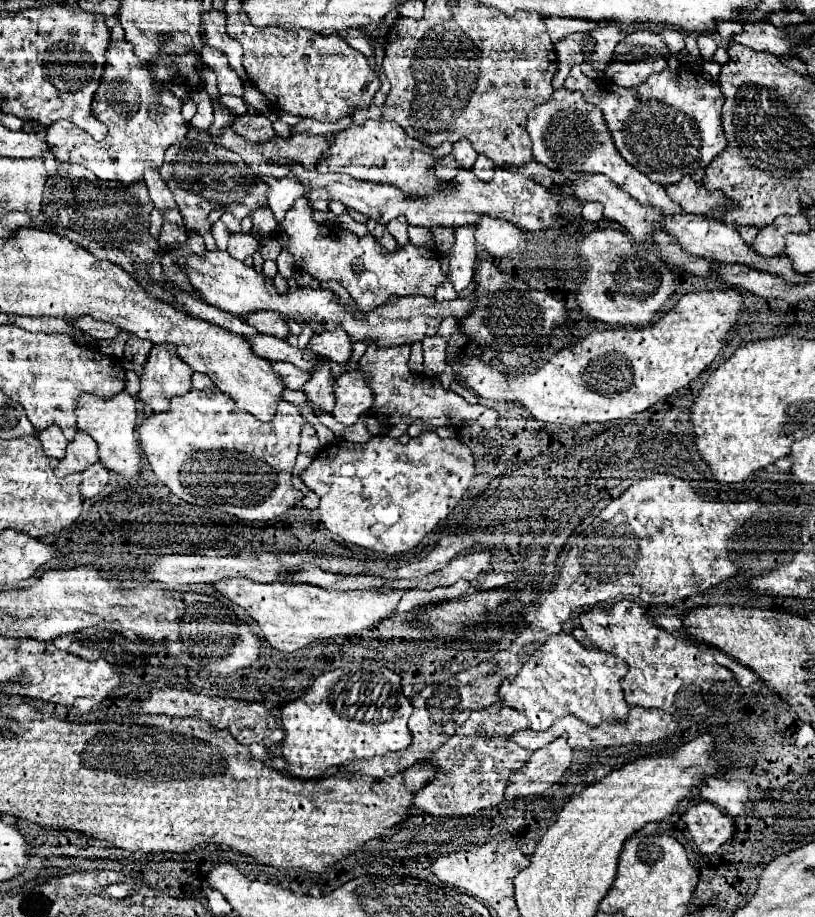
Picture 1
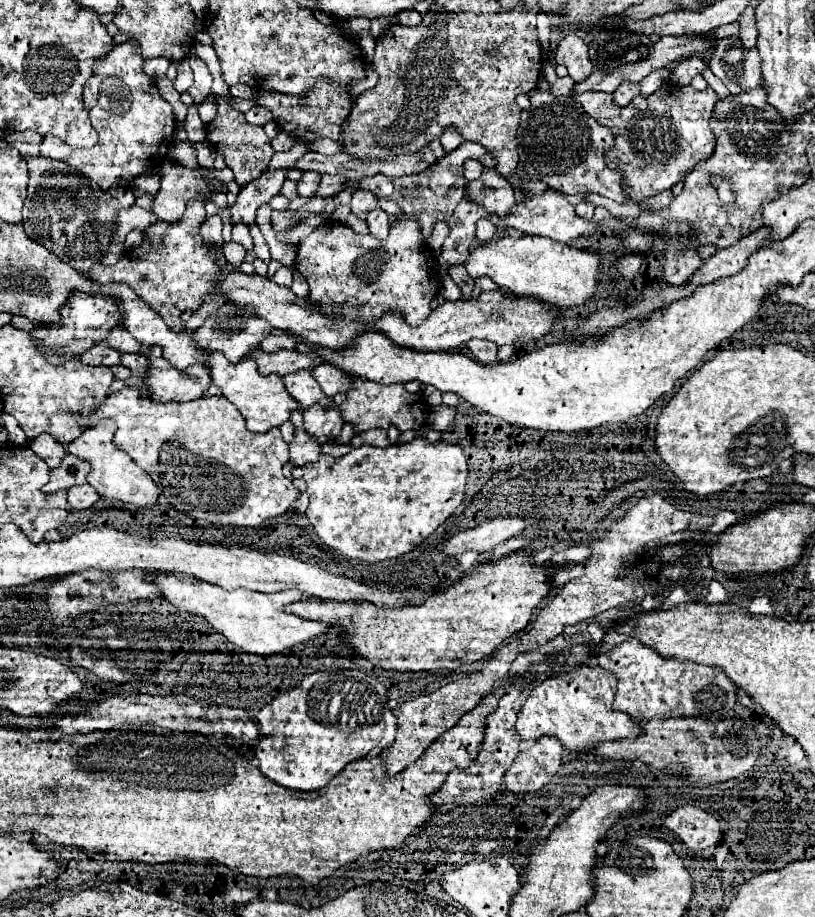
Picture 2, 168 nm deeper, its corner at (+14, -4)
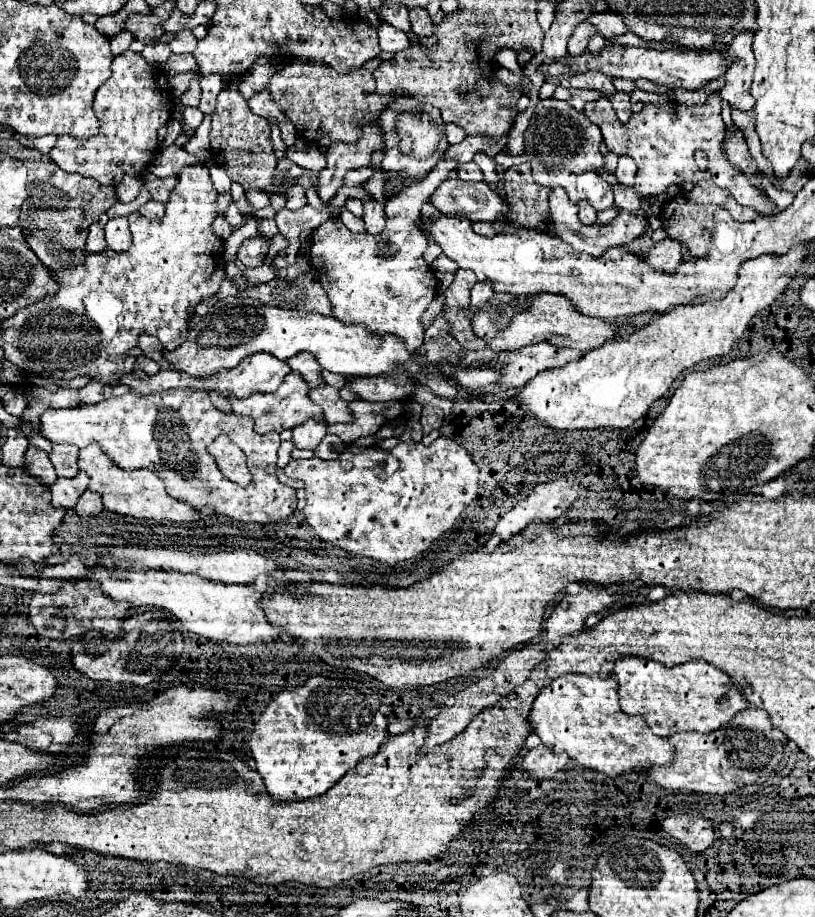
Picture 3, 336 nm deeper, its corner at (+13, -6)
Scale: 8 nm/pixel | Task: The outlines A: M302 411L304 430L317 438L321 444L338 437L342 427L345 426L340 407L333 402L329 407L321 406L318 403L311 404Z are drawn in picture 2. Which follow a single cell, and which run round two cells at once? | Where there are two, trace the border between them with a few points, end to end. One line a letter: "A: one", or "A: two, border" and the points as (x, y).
A: one

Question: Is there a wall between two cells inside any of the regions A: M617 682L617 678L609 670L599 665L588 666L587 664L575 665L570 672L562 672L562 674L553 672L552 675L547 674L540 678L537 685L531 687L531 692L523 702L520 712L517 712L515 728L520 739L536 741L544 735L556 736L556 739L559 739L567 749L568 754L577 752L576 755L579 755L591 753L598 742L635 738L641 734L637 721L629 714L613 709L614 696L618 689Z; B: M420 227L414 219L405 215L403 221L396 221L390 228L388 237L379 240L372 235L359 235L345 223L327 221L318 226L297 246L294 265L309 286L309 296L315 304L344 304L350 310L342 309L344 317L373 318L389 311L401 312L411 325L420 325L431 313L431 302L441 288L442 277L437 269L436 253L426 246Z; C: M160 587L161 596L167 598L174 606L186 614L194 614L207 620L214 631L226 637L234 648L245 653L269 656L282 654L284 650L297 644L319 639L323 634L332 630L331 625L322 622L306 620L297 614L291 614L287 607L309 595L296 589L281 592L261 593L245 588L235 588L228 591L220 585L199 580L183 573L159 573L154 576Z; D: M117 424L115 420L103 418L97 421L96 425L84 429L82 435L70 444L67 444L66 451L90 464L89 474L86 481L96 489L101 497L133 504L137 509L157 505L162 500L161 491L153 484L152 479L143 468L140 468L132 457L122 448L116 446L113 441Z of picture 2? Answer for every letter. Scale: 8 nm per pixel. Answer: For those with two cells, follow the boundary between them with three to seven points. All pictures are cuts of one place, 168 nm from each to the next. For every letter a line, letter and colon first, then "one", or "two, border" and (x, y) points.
A: one
B: one
C: one
D: one

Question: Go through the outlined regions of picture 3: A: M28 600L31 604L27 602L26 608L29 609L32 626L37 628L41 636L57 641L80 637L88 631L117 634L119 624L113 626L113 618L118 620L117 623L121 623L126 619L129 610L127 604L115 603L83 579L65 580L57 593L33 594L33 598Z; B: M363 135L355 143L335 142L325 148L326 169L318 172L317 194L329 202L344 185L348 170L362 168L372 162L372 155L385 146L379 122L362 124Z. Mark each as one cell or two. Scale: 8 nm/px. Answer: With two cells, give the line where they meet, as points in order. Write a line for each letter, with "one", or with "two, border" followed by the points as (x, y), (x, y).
A: one
B: one

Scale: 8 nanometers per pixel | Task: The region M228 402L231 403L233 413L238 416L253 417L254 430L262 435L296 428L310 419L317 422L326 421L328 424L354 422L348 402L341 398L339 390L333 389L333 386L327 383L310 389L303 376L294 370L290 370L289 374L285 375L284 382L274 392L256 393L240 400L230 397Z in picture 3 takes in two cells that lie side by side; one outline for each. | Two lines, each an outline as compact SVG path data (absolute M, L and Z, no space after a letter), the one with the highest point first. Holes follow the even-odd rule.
M290 370L289 374L285 375L284 382L274 392L256 393L240 400L230 397L228 402L231 403L233 413L238 416L253 417L254 430L262 435L296 428L310 419L317 422L324 421L323 409L310 397L310 387L303 376L294 370Z
M325 384L315 389L310 389L310 397L315 404L323 409L324 421L328 424L354 422L353 413L348 402L339 395L339 390Z

